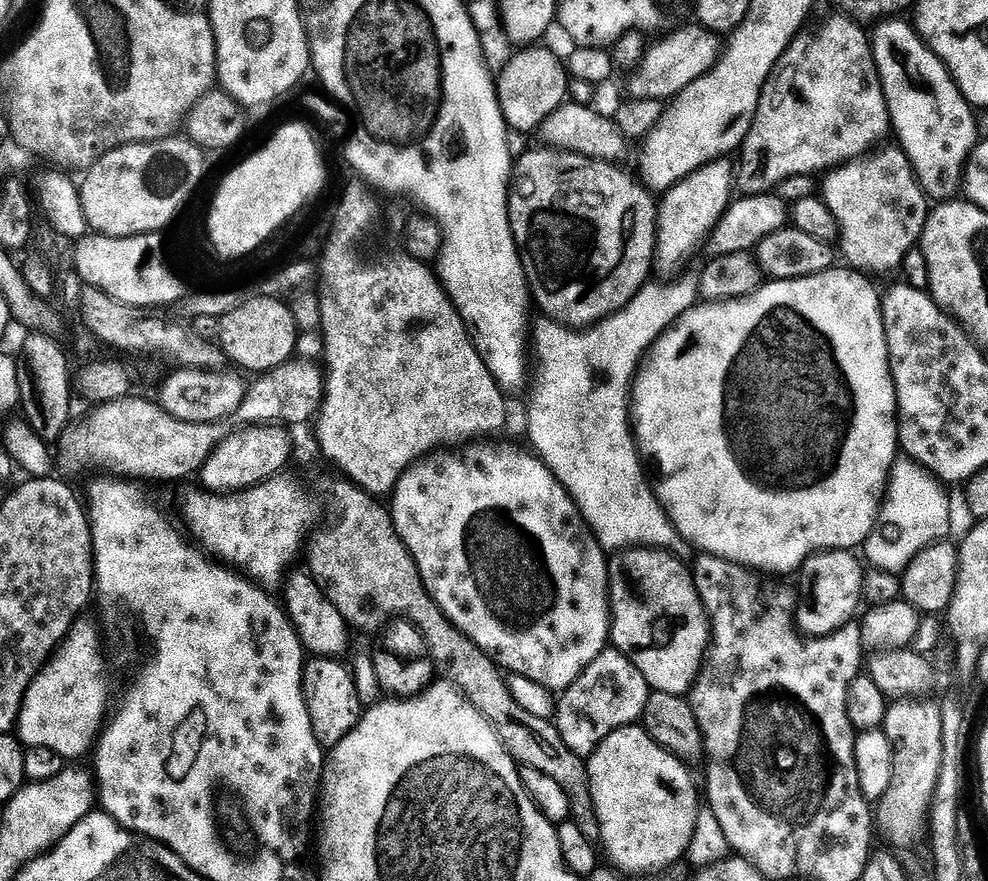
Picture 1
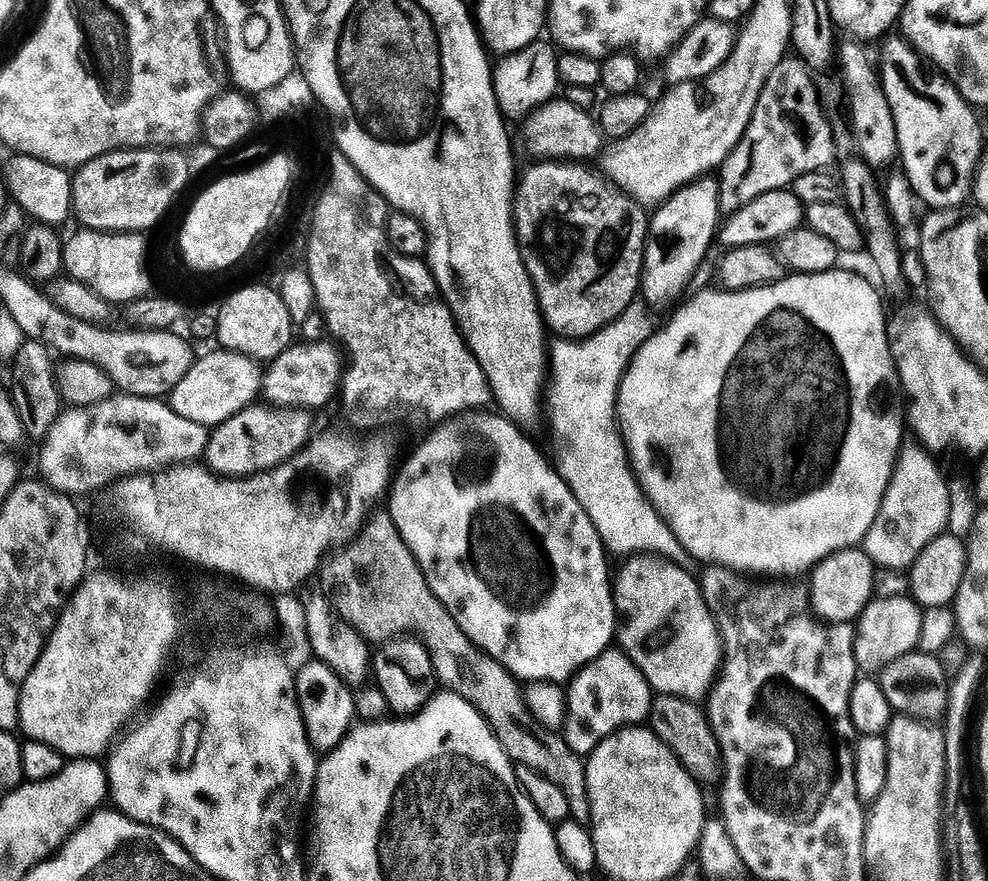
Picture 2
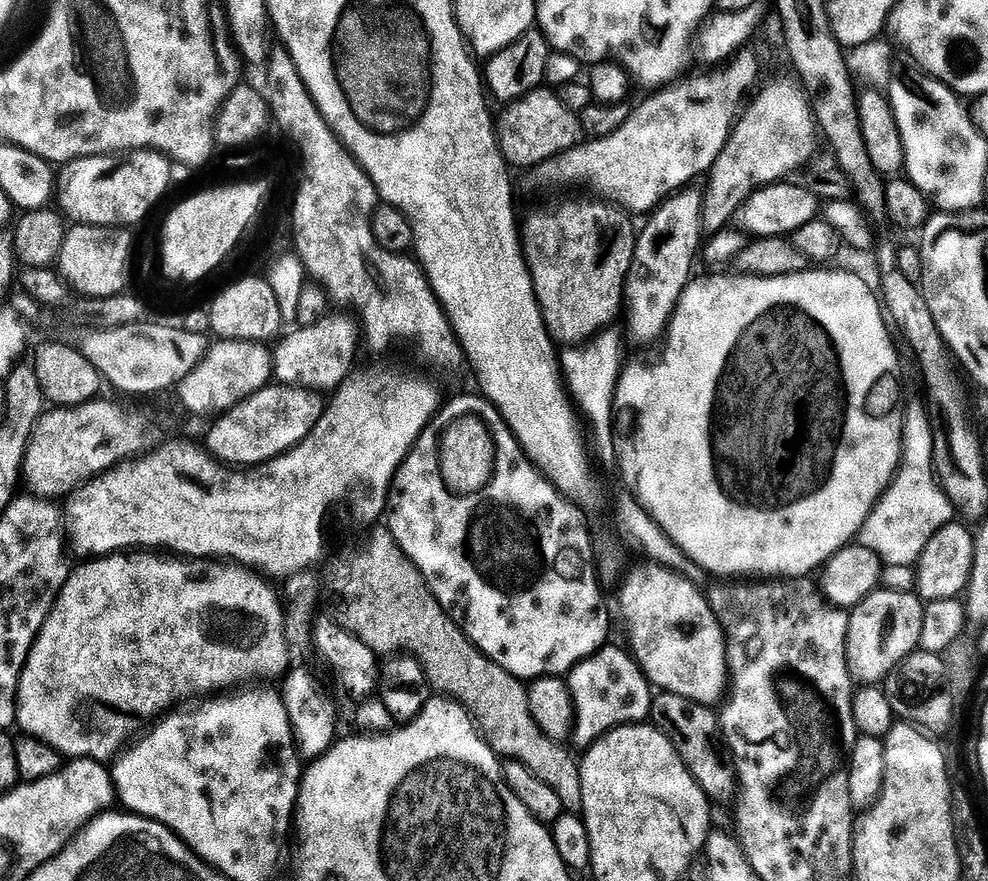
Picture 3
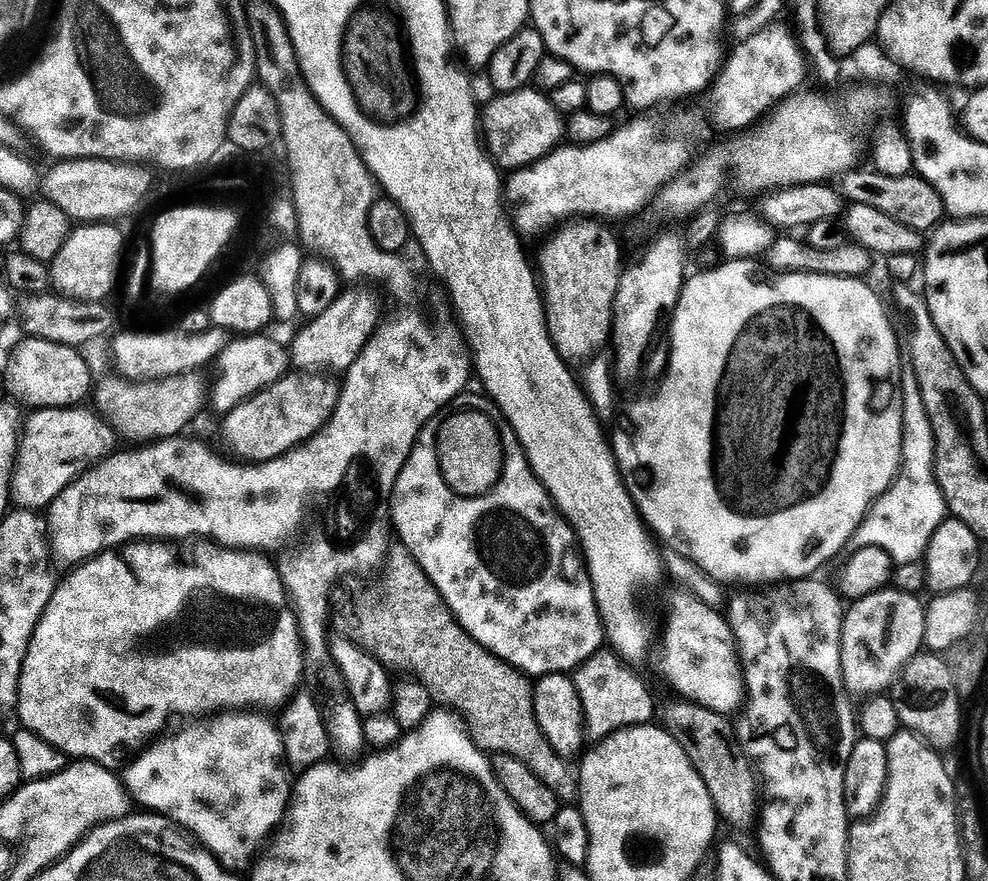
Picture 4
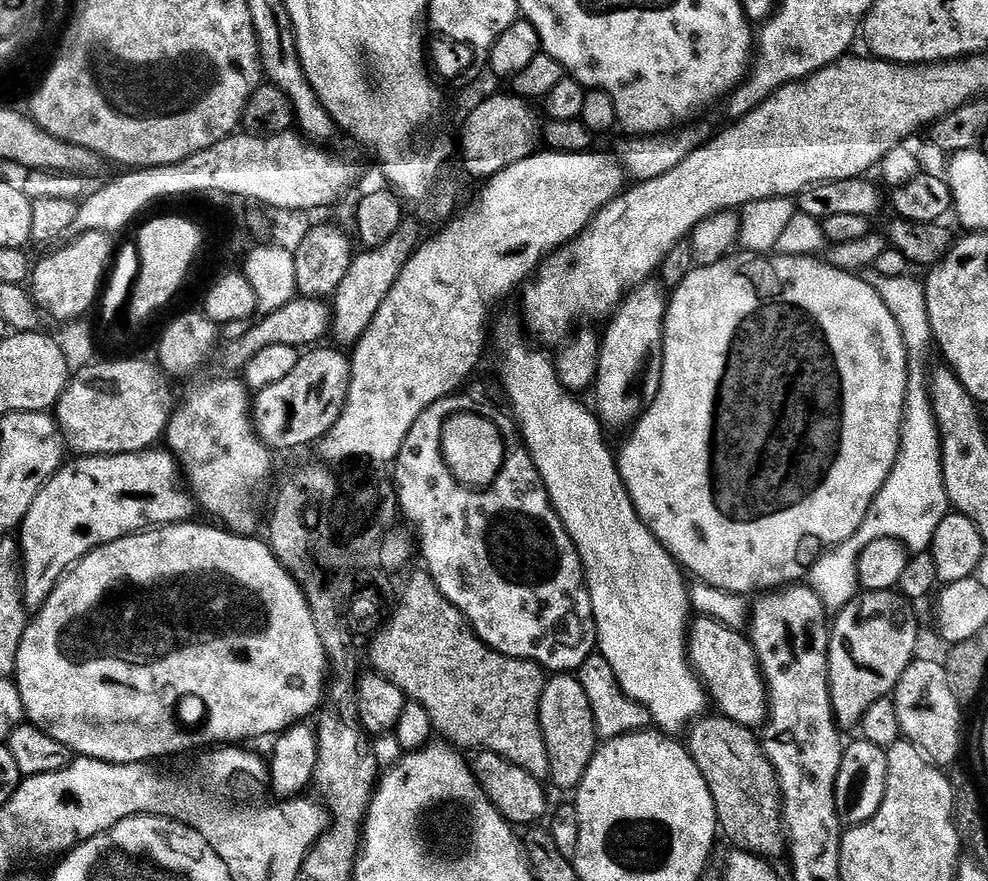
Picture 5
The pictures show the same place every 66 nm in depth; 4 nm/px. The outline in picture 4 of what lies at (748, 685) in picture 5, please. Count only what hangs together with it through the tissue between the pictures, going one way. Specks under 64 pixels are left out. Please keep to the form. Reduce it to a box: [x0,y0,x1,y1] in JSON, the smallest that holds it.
[664,594,746,718]

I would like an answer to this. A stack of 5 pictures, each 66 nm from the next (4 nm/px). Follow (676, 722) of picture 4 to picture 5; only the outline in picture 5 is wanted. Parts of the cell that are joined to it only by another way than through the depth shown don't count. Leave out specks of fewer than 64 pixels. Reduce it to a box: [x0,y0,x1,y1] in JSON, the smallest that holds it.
[686,715,786,861]

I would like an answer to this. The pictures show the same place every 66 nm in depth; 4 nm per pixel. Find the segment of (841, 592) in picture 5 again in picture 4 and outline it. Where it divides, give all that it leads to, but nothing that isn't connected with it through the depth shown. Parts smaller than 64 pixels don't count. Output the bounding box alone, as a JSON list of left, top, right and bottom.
[847,374,946,565]

